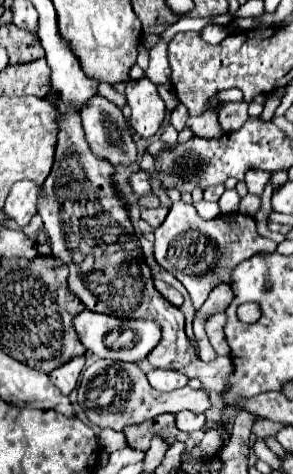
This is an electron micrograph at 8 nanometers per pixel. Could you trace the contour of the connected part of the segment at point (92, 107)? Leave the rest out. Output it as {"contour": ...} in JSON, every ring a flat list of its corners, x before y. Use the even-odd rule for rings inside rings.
{"contour":[[97,93,81,107,81,119,85,139,93,153,101,155,109,163,135,161,135,143,125,127,123,113,115,103]]}

